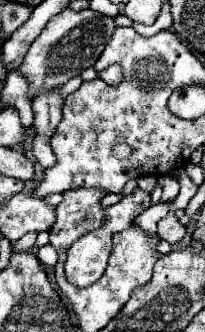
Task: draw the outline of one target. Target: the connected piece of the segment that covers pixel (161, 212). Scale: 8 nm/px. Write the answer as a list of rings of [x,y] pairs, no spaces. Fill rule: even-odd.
[[[157,203],[157,205],[151,205],[147,211],[143,211],[141,215],[135,217],[135,223],[145,229],[147,233],[155,233],[157,231],[157,223],[171,211],[171,205],[173,203]]]

